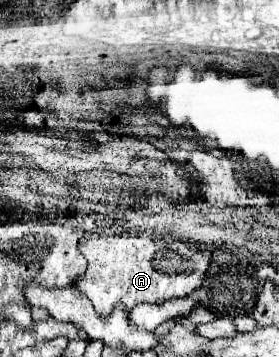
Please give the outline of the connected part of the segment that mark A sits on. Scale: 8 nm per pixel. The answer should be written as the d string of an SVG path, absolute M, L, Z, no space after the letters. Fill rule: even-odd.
M117 233L117 235L105 235L105 237L89 237L81 239L79 243L81 255L87 259L87 273L77 279L77 289L83 291L91 301L99 315L109 315L117 303L123 303L127 309L135 307L137 303L163 303L167 299L185 297L193 289L201 285L203 273L207 271L211 257L205 251L199 251L195 243L183 243L177 239L159 239L143 233Z

